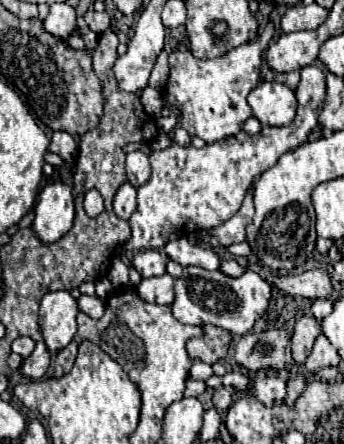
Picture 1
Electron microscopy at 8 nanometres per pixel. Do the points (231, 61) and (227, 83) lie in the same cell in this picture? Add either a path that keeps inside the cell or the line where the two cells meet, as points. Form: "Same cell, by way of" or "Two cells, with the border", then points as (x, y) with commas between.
Same cell, by way of (229, 72)

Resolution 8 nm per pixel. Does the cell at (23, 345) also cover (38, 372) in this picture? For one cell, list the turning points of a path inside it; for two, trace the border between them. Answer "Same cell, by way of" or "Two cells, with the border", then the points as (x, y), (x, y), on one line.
Two cells, with the border (23, 359), (26, 359), (27, 357), (29, 357), (29, 355), (31, 355), (33, 349), (35, 349), (36, 347), (36, 343)

